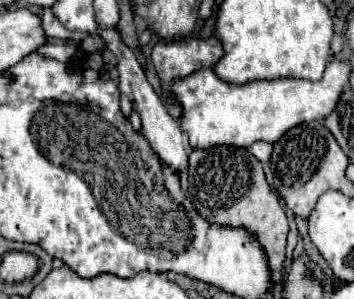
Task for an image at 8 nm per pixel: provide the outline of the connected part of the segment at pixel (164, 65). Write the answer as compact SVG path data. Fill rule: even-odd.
M188 37L188 39L180 39L180 41L158 41L152 49L152 63L154 63L154 69L160 77L160 83L162 83L162 97L164 97L164 103L166 103L166 111L172 115L172 119L180 121L182 115L184 115L184 109L182 105L176 101L174 93L172 93L172 83L178 81L178 79L184 79L204 67L214 67L220 59L224 57L224 47L220 43L218 37L208 37L208 39L200 39L200 37Z

